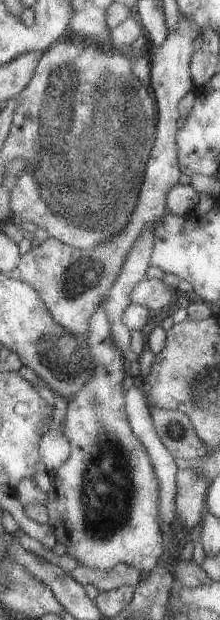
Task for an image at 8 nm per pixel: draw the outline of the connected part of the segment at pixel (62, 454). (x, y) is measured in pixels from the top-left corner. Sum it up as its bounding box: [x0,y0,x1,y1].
[39,426,71,474]

